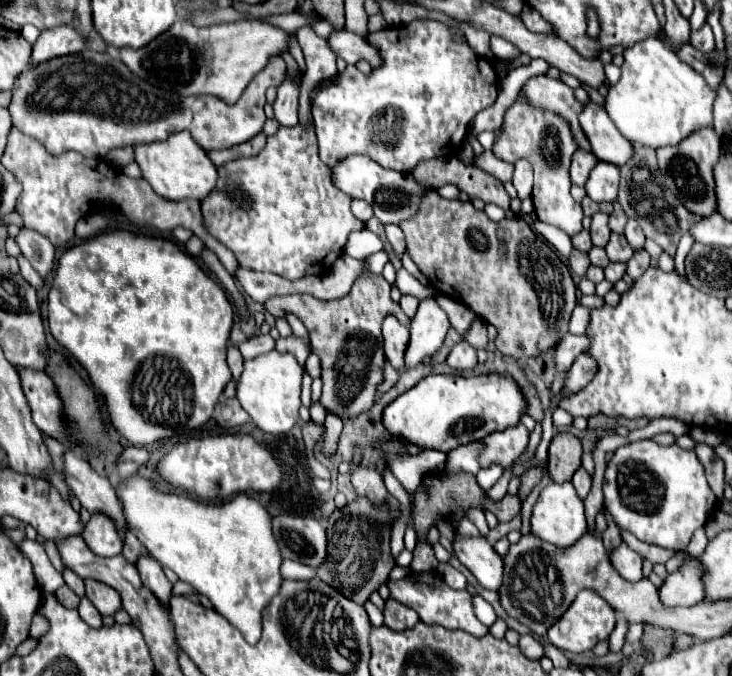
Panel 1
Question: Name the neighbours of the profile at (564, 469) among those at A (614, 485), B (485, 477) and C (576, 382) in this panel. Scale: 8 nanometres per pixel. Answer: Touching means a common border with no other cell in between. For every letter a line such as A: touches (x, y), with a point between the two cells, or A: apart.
A: apart
B: apart
C: apart

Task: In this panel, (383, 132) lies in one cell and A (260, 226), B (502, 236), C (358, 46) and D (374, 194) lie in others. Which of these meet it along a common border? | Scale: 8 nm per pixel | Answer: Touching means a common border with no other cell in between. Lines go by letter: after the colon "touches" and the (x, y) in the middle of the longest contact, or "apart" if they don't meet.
A: touches (317, 145)
B: apart
C: touches (379, 51)
D: touches (372, 160)

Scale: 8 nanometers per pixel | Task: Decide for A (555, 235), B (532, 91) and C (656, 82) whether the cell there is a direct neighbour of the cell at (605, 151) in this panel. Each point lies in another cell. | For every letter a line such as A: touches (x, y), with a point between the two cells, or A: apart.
A: apart
B: touches (580, 127)
C: touches (616, 127)

